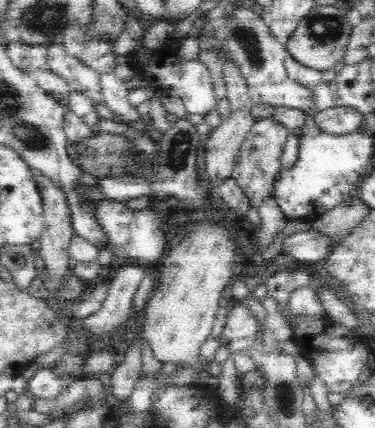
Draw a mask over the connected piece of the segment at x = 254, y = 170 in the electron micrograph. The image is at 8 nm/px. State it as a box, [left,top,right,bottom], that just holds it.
[231,118,287,209]

